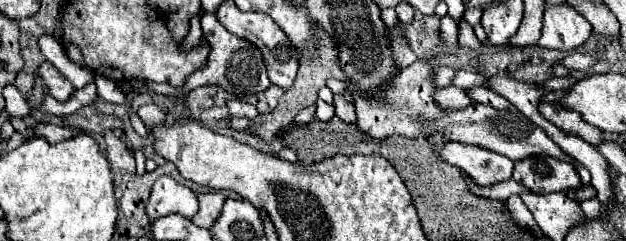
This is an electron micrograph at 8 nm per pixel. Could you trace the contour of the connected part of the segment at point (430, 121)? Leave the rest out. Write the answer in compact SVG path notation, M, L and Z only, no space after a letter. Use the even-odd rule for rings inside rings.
M416 60L412 66L400 70L390 88L378 98L366 98L364 94L354 90L356 104L356 126L366 136L376 140L384 140L390 136L424 136L428 138L434 132L444 132L448 140L478 144L510 160L524 160L528 156L552 156L556 160L564 160L568 164L576 164L576 160L566 154L550 136L544 136L544 130L538 128L532 120L528 120L520 110L496 110L492 106L473 103L468 108L456 112L440 112L440 106L432 100L432 92L436 92L436 84L432 84L432 64L424 60Z

